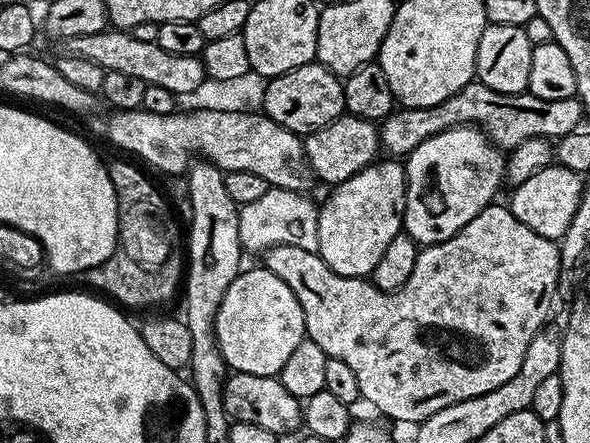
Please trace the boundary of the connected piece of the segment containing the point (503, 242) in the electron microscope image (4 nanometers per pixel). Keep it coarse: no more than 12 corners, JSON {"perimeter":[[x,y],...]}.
{"perimeter":[[490,205],[394,292],[278,245],[307,338],[419,425],[506,385],[560,244]]}

